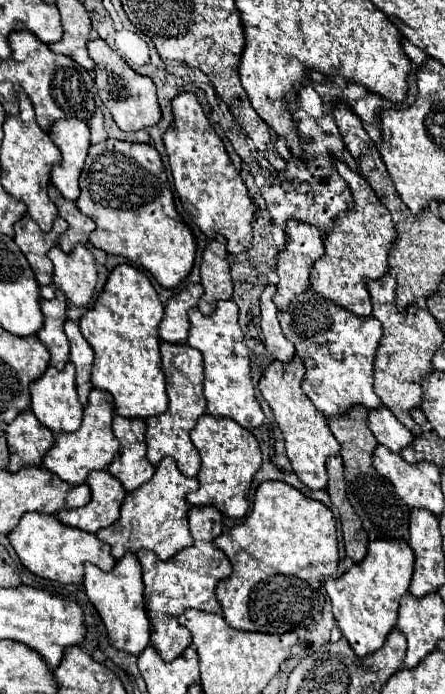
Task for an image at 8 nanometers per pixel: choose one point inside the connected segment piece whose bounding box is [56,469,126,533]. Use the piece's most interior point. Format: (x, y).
(107, 494)

